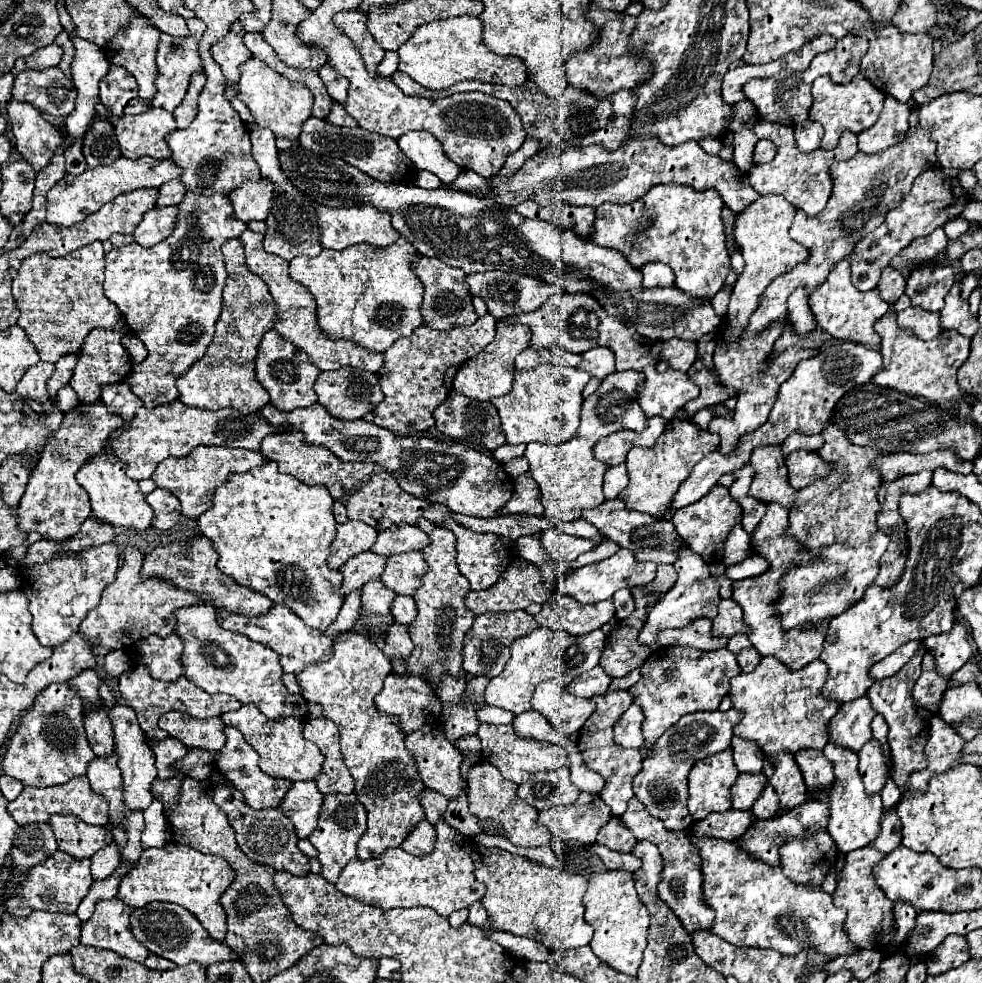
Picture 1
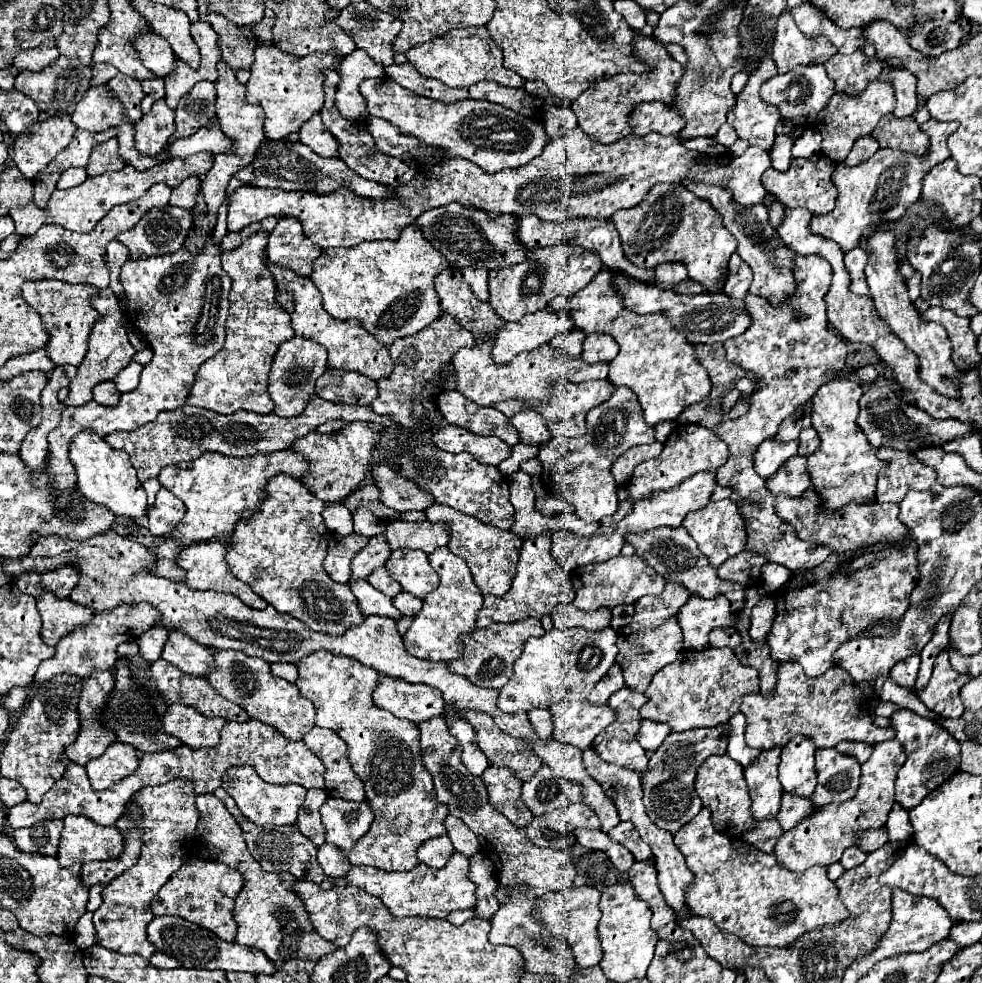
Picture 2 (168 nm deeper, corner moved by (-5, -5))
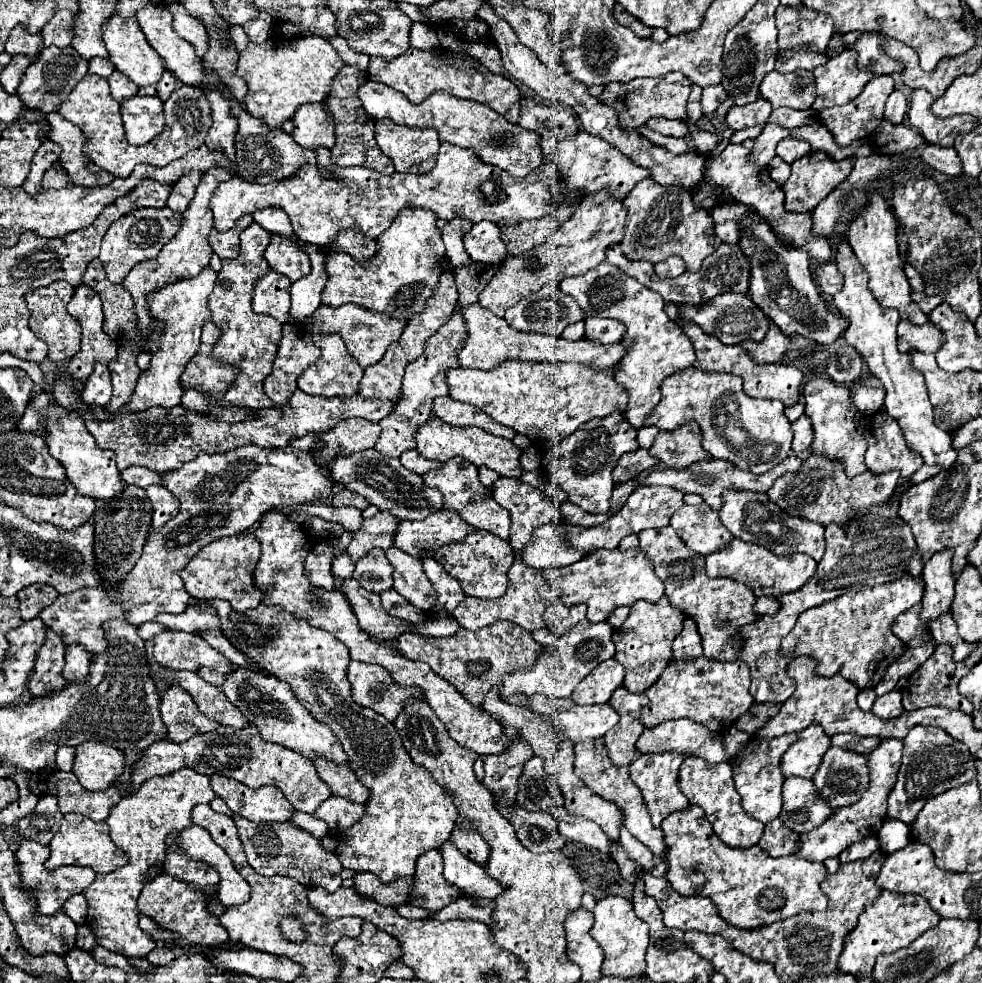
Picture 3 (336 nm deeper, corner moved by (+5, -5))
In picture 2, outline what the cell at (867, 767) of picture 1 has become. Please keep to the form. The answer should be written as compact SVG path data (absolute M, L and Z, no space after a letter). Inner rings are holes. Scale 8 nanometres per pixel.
M896 739L876 743L870 759L862 765L862 785L858 789L858 795L842 803L840 807L822 807L810 819L806 819L806 823L798 823L794 831L786 831L782 839L778 839L778 849L774 851L778 863L782 863L782 867L790 871L804 871L812 865L838 863L844 849L852 847L864 829L884 827L894 805L896 773L900 771L904 761L904 747Z

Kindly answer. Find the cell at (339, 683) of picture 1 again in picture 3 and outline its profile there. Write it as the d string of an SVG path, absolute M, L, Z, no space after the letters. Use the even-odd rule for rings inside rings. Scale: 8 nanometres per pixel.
M258 605L244 615L232 613L234 621L252 621L274 627L274 641L266 647L248 647L240 641L240 647L262 669L286 681L296 699L312 713L320 723L326 723L340 739L348 765L370 791L364 817L338 837L336 855L340 863L354 871L374 873L382 883L390 883L404 875L414 875L416 859L434 847L448 841L458 813L452 797L432 781L430 773L416 765L404 751L400 733L394 723L380 713L356 705L348 683L348 647L340 643L328 631L310 627L306 621L296 619L292 613L280 607Z

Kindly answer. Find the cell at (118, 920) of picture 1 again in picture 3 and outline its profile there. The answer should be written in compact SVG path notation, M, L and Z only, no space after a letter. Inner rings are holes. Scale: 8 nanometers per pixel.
M180 769L170 775L148 779L136 793L126 795L112 807L106 823L110 827L112 841L126 851L128 863L108 875L96 875L96 881L84 889L84 897L88 899L86 925L92 927L92 933L102 947L126 957L146 957L156 947L154 939L138 927L136 901L144 885L150 881L148 871L152 867L164 867L168 853L166 839L192 825L190 811L196 803L214 799L214 791L208 781L208 775L200 775L192 769Z

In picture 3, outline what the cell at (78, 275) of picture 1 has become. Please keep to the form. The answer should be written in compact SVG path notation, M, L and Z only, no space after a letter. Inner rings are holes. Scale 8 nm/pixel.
M58 281L52 283L48 287L40 287L34 289L30 293L26 293L26 303L30 309L30 329L48 345L48 359L54 363L62 363L66 359L72 359L76 355L76 351L80 349L80 325L76 323L76 319L72 319L72 315L68 315L66 305L74 295L74 287L66 281Z

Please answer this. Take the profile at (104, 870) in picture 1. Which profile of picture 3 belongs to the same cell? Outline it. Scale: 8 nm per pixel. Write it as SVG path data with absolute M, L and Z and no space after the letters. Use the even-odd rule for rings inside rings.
M78 893L78 895L74 895L72 899L68 899L66 903L64 903L64 911L74 919L74 923L78 923L78 925L82 925L84 921L86 921L86 909L88 909L88 903L86 903L86 899L82 897L82 893Z

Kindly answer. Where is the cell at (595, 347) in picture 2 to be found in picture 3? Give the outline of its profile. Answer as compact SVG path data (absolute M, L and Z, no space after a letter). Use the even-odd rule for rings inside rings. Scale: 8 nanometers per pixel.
M588 317L586 319L586 339L592 343L604 343L606 347L612 343L618 343L622 339L624 325L614 319L598 319Z

